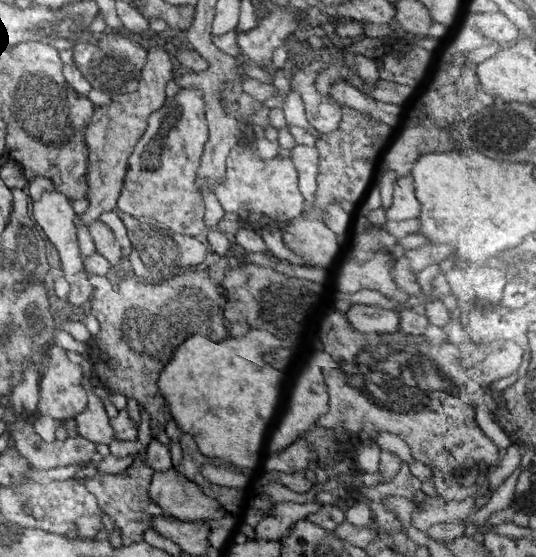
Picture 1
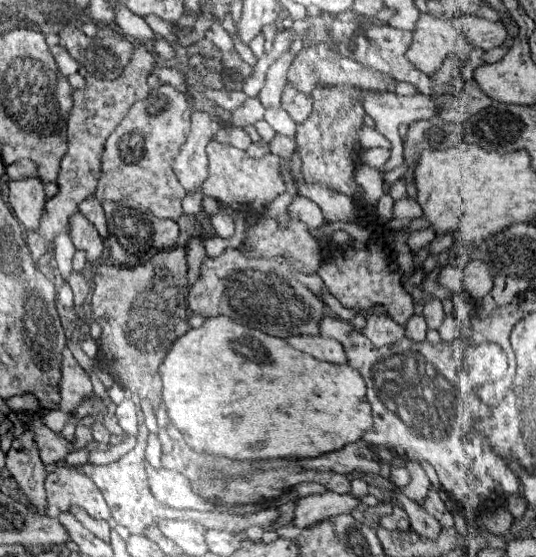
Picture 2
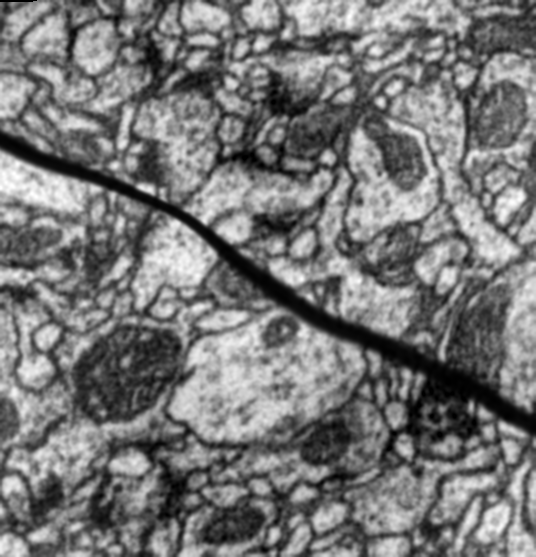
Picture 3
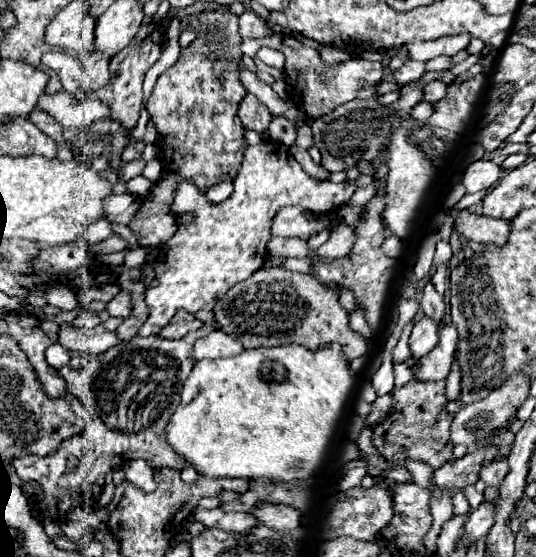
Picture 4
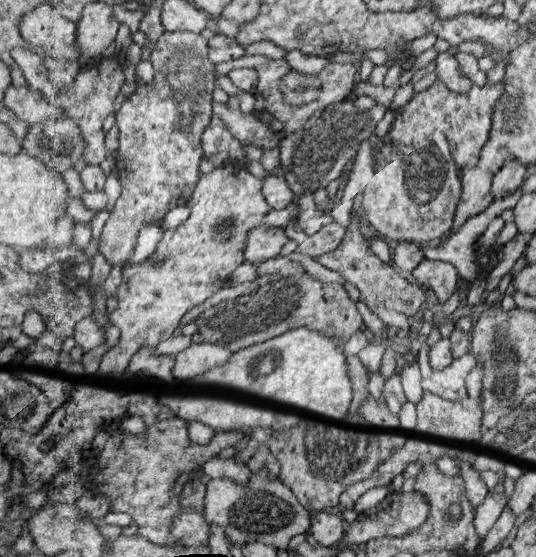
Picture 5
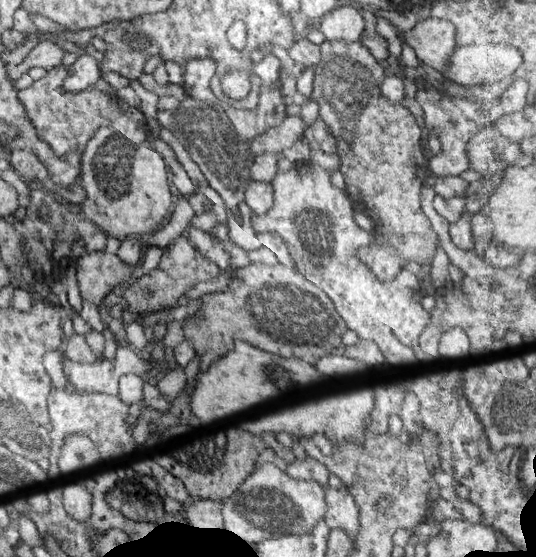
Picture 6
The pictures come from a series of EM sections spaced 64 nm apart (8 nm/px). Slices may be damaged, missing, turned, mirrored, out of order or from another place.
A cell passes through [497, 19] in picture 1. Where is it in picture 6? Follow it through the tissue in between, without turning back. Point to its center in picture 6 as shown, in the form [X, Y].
[469, 65]

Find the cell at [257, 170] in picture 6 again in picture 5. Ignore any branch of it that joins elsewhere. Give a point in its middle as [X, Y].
[271, 159]

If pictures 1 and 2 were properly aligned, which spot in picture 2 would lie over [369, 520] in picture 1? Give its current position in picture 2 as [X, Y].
[401, 529]

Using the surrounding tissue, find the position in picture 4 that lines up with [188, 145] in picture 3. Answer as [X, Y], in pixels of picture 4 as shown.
[215, 123]

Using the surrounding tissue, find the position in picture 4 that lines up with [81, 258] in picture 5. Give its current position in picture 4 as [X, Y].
[115, 245]

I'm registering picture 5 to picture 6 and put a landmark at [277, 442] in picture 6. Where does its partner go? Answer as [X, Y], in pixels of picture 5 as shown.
[255, 440]

